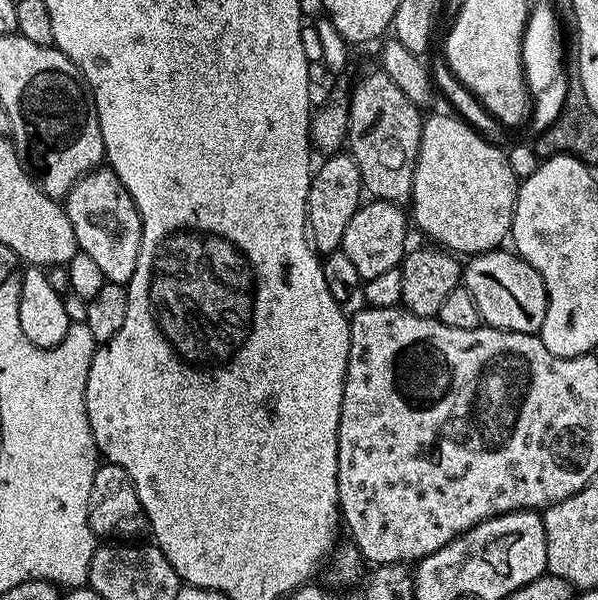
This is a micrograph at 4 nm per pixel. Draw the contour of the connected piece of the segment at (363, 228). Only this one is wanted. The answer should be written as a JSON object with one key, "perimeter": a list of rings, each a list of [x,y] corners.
{"perimeter":[[[368,200],[361,205],[358,212],[354,212],[350,225],[342,235],[340,249],[346,252],[346,256],[350,256],[354,268],[358,268],[358,276],[361,280],[382,276],[382,272],[397,269],[404,261],[406,247],[409,245],[407,242],[410,218],[405,211],[403,214],[400,210],[403,209],[394,202]]]}

